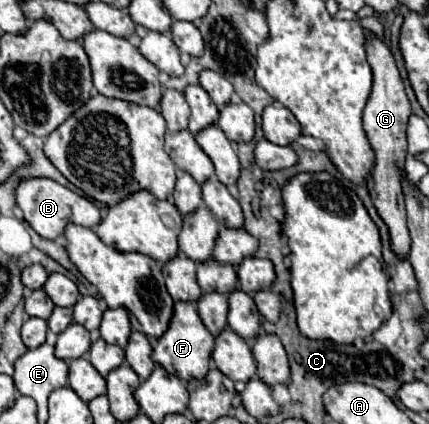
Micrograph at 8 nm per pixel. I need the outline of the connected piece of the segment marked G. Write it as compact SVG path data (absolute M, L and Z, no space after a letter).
M363 30L365 32L365 52L367 52L367 62L373 70L373 90L371 96L367 100L365 112L363 112L363 128L367 134L367 140L375 152L375 164L373 164L373 204L377 208L377 212L381 214L381 218L385 220L385 224L389 226L391 232L391 246L397 252L399 258L405 258L409 252L409 230L407 230L407 212L405 212L405 198L403 198L403 190L401 190L401 168L405 162L405 154L407 154L407 138L405 138L405 130L407 130L407 122L411 116L411 106L407 100L407 94L403 90L403 82L401 76L397 72L395 60L391 50L387 48L387 44L383 40L377 38L375 32L371 30Z

